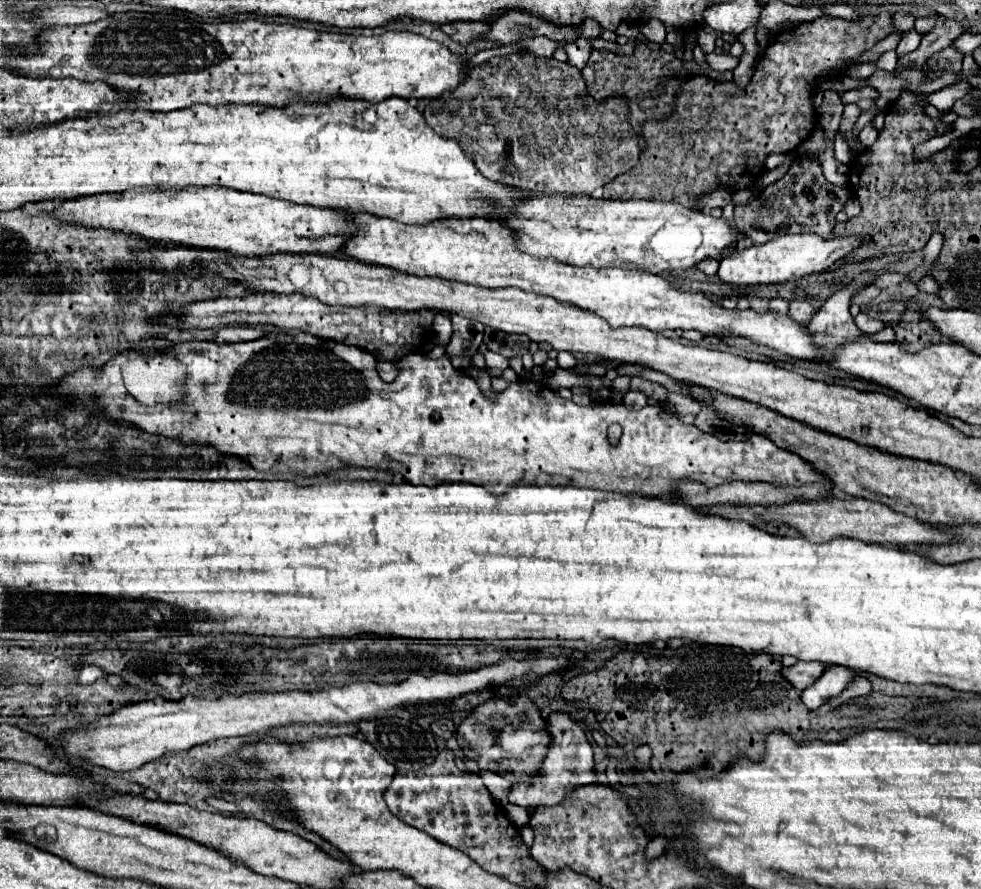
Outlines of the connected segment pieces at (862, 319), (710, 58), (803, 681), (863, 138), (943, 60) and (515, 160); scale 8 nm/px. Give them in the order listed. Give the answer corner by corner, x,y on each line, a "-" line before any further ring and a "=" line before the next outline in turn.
858,314
854,322
856,322
856,326
858,326
864,334
876,334
876,332
880,332
880,330
884,328
884,322
874,320
874,318
866,316
866,314
=
716,53
706,54
706,62
709,67
717,71
725,71
730,67
727,67
727,56
720,56
=
796,662
790,668
784,668
782,674
794,684
796,690
806,690
812,686
826,670
826,664
822,662
=
872,122
870,124
866,124
864,128
862,128
862,132
860,132
860,136
858,136
858,140
860,140
860,144
862,146
872,146
874,142
876,142
876,128
872,126
=
944,48
940,52
936,52
932,58
930,58
930,64
928,64
928,70
930,72
944,72
944,70
950,70
950,72
960,72
962,68
962,54
956,50
956,48
=
506,54
506,56
494,56
492,60
484,62
482,68
474,68
470,70
466,84
460,86
456,92
452,92
450,96
444,96
440,100
430,102
424,108
424,118
428,122
428,126
432,126
432,130
444,138
454,138
460,142
460,146
474,158
478,170
488,178
488,180
498,180
502,184
510,184
510,186
518,186
518,188
532,188
544,194
592,194
596,188
604,186
606,182
610,182
612,178
616,178
618,174
628,172
640,156
640,148
638,148
638,136
634,136
634,128
630,128
628,122
628,112
626,112
626,100
622,100
622,96
612,96
610,100
594,100
584,86
582,74
578,68
570,66
568,62
558,62
554,58
536,58
530,54

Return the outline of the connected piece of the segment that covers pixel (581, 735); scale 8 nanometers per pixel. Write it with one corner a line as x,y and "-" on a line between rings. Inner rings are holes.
552,712
546,720
546,730
550,732
552,740
548,746
548,754
542,762
544,770
534,776
526,776
526,781
514,784
508,800
510,804
536,808
536,806
554,806
560,804
572,790
584,784
594,784
594,760
592,760
592,746
586,740
586,732
582,722
574,720
568,712

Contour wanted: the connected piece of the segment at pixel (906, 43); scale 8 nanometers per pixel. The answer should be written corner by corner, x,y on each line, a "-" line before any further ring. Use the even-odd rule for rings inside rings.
916,30
906,32
906,34
902,36
896,52
898,52
898,56
904,56
904,54
908,54
908,52
914,52
914,50
918,48
918,44
920,44
920,34
918,34

